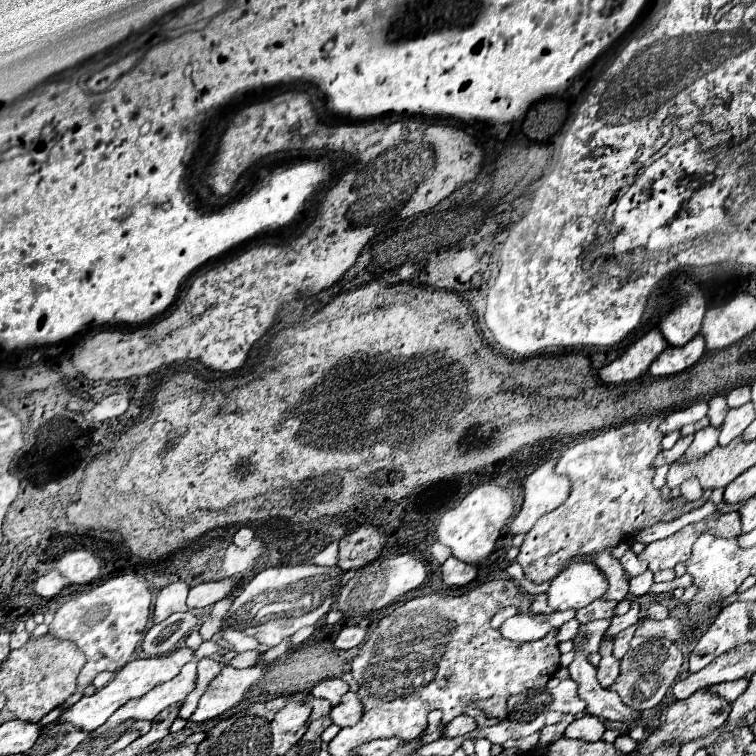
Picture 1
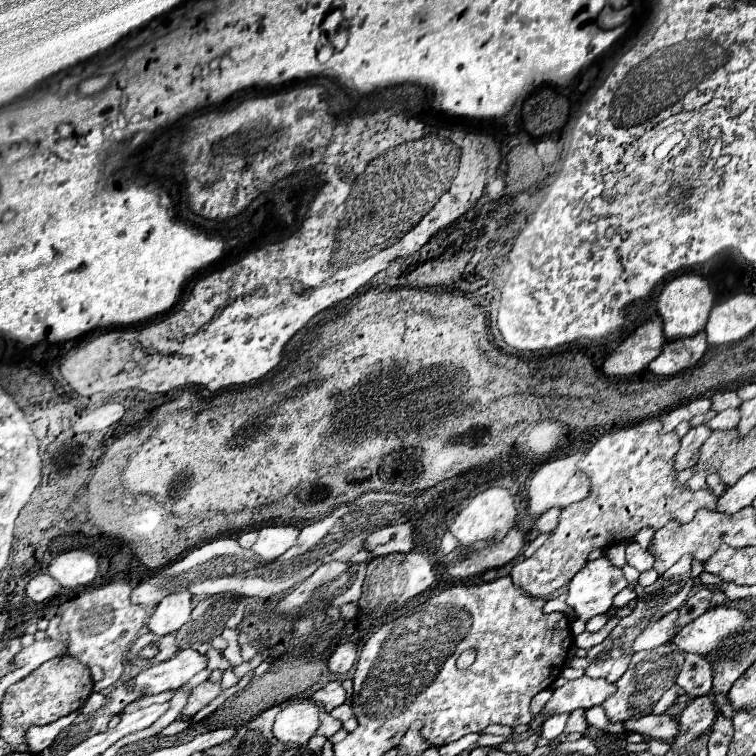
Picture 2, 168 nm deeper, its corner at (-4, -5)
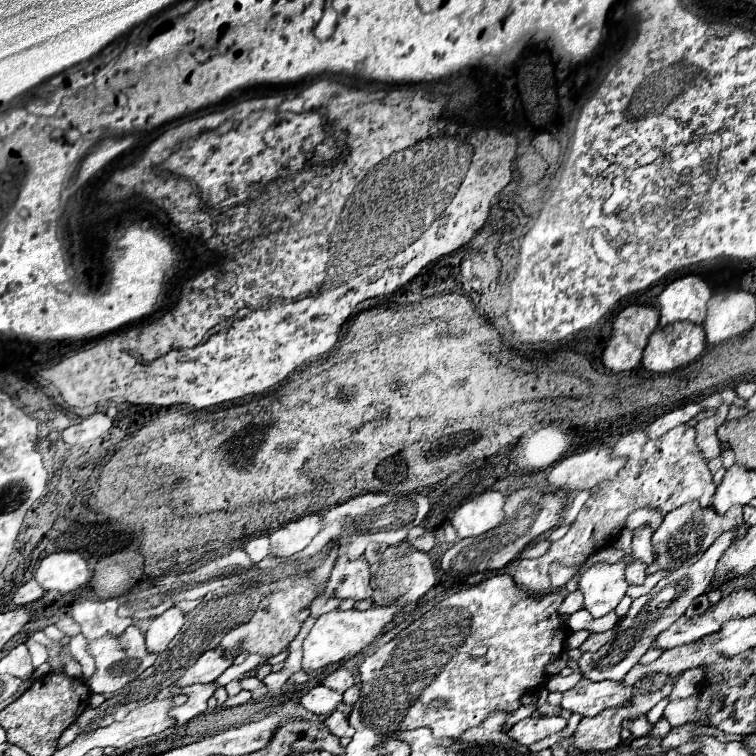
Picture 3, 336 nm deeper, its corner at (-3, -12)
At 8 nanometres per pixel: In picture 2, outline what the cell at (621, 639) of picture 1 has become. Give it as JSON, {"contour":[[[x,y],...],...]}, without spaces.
{"contour":[[[671,611],[665,617],[661,617],[659,621],[649,623],[635,639],[633,651],[637,653],[643,649],[655,649],[655,647],[667,643],[675,633],[675,621],[677,621],[677,611]]]}

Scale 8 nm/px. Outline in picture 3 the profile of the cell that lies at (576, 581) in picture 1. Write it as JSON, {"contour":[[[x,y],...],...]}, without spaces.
{"contour":[[[596,562],[578,580],[578,588],[584,594],[584,608],[600,618],[612,612],[628,590],[624,580],[624,562]]]}

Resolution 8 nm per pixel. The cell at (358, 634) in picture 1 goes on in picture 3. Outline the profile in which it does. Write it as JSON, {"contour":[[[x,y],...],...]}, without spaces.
{"contour":[[[338,668],[332,674],[328,674],[322,684],[336,690],[336,692],[340,692],[340,694],[344,694],[350,686],[354,686],[354,678],[346,668]]]}

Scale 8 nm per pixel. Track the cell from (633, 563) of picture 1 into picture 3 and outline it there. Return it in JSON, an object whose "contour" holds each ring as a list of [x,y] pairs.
{"contour":[[[640,526],[634,530],[634,538],[632,538],[632,554],[650,564],[654,560],[654,552],[652,552],[652,544],[650,544],[650,536],[652,536],[652,528],[650,526]]]}

